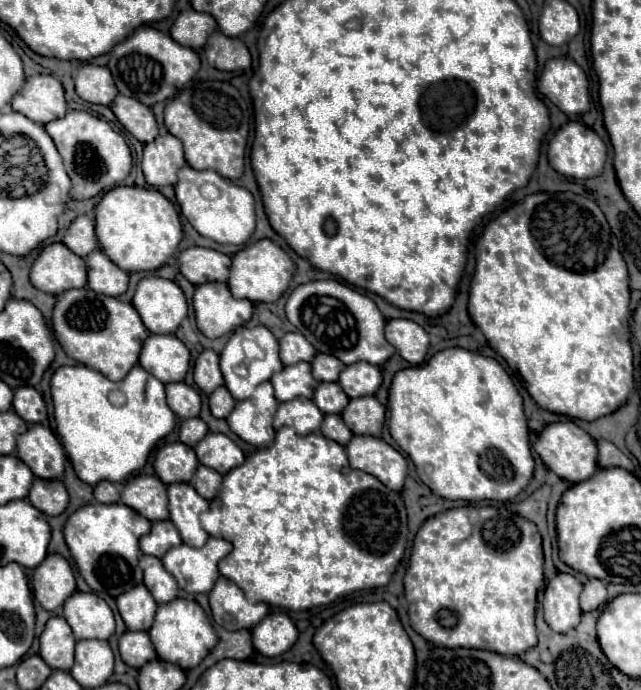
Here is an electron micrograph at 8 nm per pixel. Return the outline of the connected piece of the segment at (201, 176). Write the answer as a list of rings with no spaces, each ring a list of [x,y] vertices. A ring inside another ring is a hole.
[[[183,165],[179,169],[179,183],[175,185],[175,195],[181,205],[181,213],[185,219],[197,229],[199,235],[213,239],[215,243],[231,243],[231,245],[243,245],[251,233],[255,231],[255,209],[253,209],[253,195],[231,183],[229,179],[217,175],[215,171],[195,171],[189,165]],[[205,183],[217,185],[219,197],[217,199],[207,199],[201,193],[201,187]]]

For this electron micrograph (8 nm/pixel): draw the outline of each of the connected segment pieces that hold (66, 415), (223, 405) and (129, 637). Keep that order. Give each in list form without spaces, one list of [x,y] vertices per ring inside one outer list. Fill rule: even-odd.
[[[87,365],[61,367],[55,371],[53,383],[53,409],[57,435],[61,445],[65,447],[75,473],[81,481],[95,487],[99,481],[121,483],[133,473],[141,471],[147,463],[149,453],[165,435],[173,429],[141,429],[141,419],[145,419],[145,395],[141,399],[133,399],[133,385],[145,385],[149,373],[135,365],[127,377],[121,381],[109,381],[105,375],[89,369]],[[119,389],[125,395],[125,403],[115,407],[109,403],[109,393]]]
[[[219,387],[219,389],[215,389],[215,391],[209,395],[209,407],[211,407],[213,417],[225,419],[225,417],[233,411],[235,399],[231,397],[231,393],[229,393],[225,387]]]
[[[125,631],[119,639],[119,653],[125,665],[141,669],[141,665],[157,659],[147,631]]]

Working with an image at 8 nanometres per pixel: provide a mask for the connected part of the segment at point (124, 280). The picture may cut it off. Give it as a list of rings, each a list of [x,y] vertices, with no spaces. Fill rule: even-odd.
[[[101,249],[89,253],[89,257],[85,257],[85,263],[89,271],[89,279],[87,279],[89,289],[109,297],[119,297],[127,291],[129,273],[113,265],[113,261],[109,261],[109,257],[105,257]]]

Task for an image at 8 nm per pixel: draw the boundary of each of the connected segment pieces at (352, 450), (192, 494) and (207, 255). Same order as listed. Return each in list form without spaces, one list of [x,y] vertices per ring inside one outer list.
[[[355,435],[353,441],[345,447],[345,451],[353,469],[377,477],[383,485],[397,493],[403,491],[407,461],[397,449],[387,445],[383,439]]]
[[[173,483],[167,487],[169,519],[181,533],[183,543],[187,545],[205,545],[207,533],[201,527],[199,515],[209,509],[205,501],[189,483]]]
[[[189,247],[179,253],[181,275],[193,285],[203,285],[209,281],[225,283],[229,277],[231,257],[203,247]]]

